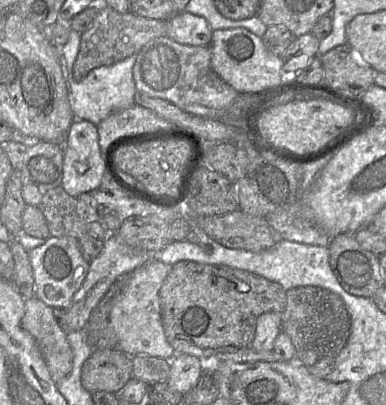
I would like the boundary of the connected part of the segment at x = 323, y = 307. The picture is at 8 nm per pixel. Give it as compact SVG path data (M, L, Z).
M305 286L286 291L286 306L281 313L281 331L289 336L295 347L296 362L305 366L313 366L325 357L336 357L345 347L350 330L350 318L345 305L329 290L316 286Z

